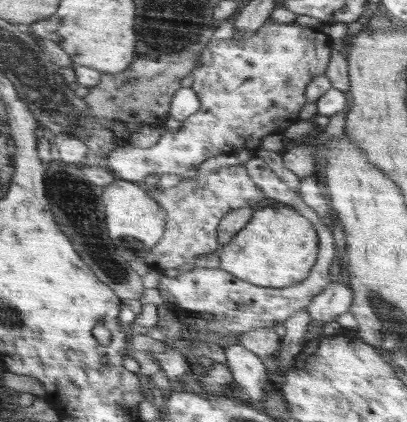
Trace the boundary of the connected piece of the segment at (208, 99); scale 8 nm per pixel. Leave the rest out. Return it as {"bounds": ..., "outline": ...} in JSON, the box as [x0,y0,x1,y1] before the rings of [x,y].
{"bounds":[93,20,333,182],"outline":[[[267,20],[251,36],[219,40],[213,38],[203,49],[202,59],[196,61],[191,71],[191,89],[199,98],[200,108],[184,119],[178,131],[161,133],[155,145],[147,149],[131,146],[128,142],[117,145],[115,150],[99,156],[93,167],[104,167],[115,177],[130,182],[143,182],[152,173],[186,174],[193,165],[200,165],[209,157],[221,154],[235,154],[239,149],[255,151],[267,135],[283,134],[299,120],[299,112],[307,105],[305,91],[308,83],[317,75],[323,74],[331,59],[333,40],[319,29],[304,27],[297,23],[274,23]]]}

